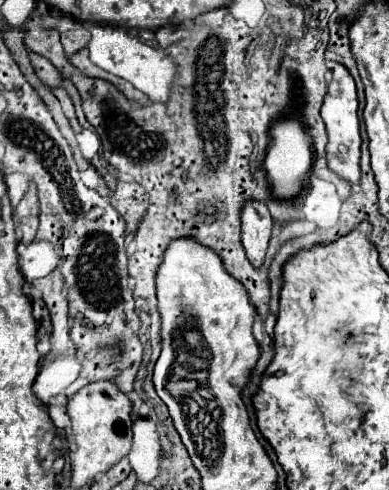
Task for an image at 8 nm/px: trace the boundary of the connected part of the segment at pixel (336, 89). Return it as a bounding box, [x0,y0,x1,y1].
[322,65,360,185]

